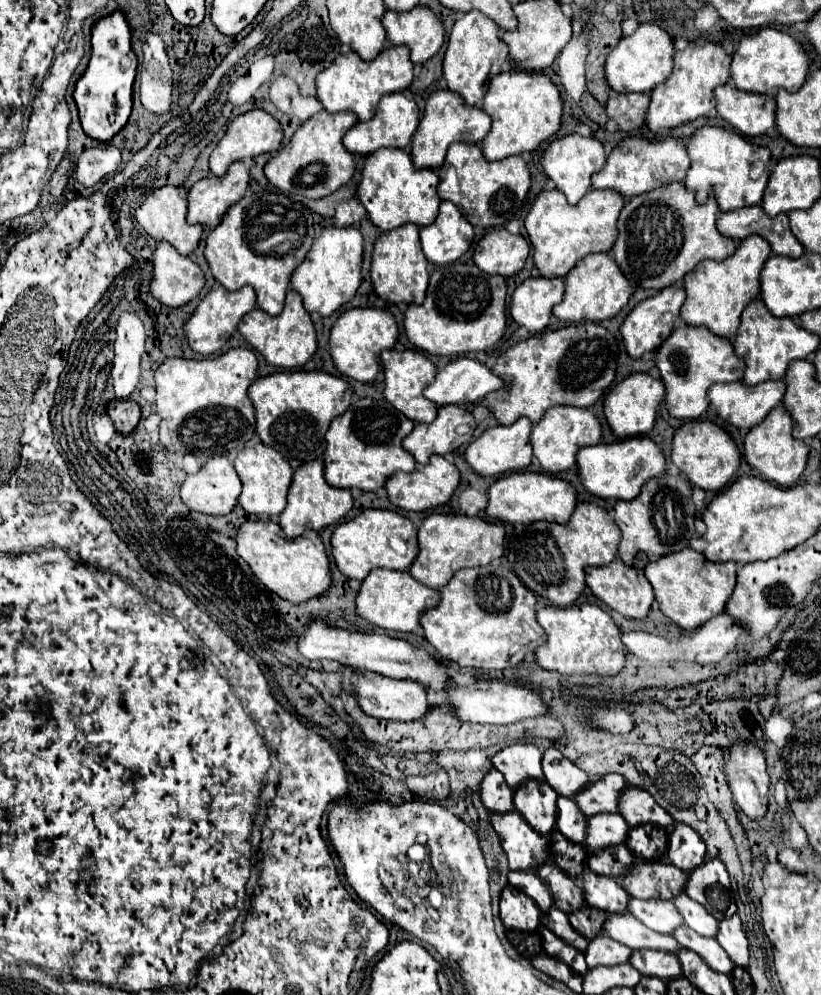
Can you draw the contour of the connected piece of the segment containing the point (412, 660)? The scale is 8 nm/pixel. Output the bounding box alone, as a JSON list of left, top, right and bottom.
[298,622,448,692]

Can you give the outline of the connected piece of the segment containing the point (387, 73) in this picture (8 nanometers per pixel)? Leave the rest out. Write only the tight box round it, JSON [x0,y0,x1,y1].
[316,46,414,122]

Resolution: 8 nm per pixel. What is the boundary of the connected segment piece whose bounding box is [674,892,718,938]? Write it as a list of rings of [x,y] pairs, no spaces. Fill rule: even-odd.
[[[684,892],[680,894],[680,898],[674,900],[678,912],[684,916],[684,924],[688,928],[692,928],[694,932],[706,936],[706,938],[716,938],[718,934],[718,920],[704,910],[698,902],[694,902],[692,898],[688,898]]]

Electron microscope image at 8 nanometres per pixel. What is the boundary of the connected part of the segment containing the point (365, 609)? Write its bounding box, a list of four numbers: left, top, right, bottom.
[356,568,440,632]

